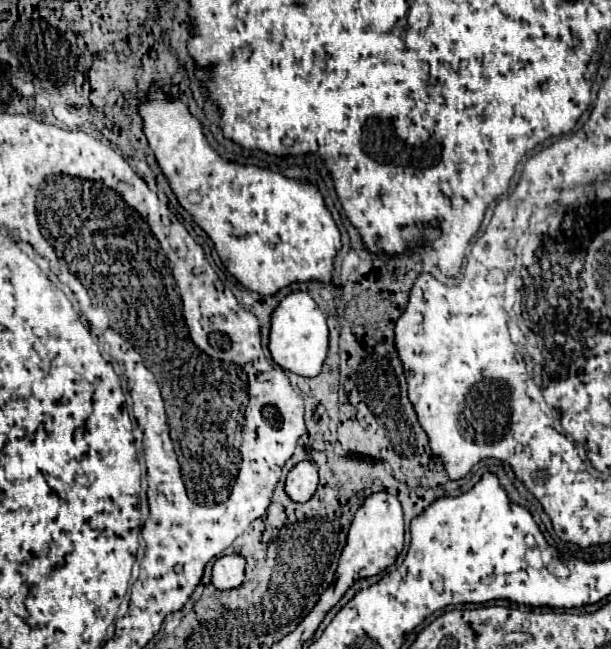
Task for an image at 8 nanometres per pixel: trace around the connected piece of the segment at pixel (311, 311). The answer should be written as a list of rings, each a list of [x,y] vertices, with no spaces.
[[[291,291],[289,295],[285,295],[271,315],[271,331],[269,331],[271,359],[285,371],[303,377],[315,377],[319,375],[321,365],[327,357],[327,345],[329,345],[329,329],[325,315],[317,307],[317,303],[305,291]]]

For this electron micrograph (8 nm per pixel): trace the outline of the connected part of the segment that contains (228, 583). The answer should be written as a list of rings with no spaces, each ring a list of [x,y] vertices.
[[[223,555],[215,561],[211,583],[217,589],[233,589],[243,583],[245,575],[245,559],[241,555]]]

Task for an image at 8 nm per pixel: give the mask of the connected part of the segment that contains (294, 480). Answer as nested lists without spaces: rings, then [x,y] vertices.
[[[301,461],[289,471],[285,481],[285,493],[297,503],[305,503],[315,493],[317,481],[317,467],[311,461]]]

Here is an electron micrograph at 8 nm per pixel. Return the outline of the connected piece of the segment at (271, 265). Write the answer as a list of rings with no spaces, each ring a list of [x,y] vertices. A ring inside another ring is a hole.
[[[153,89],[153,101],[145,101],[145,105],[139,105],[139,113],[143,117],[143,131],[149,147],[155,153],[155,159],[171,189],[175,191],[179,203],[209,235],[223,265],[243,287],[261,295],[273,295],[279,289],[299,281],[331,281],[333,259],[341,247],[341,233],[329,209],[325,207],[323,195],[315,185],[299,183],[255,165],[237,165],[221,159],[209,147],[209,141],[201,131],[201,123],[189,113],[187,105],[179,99],[169,101],[169,97],[165,97],[161,89]],[[195,191],[201,193],[199,203],[189,201],[189,195]]]

